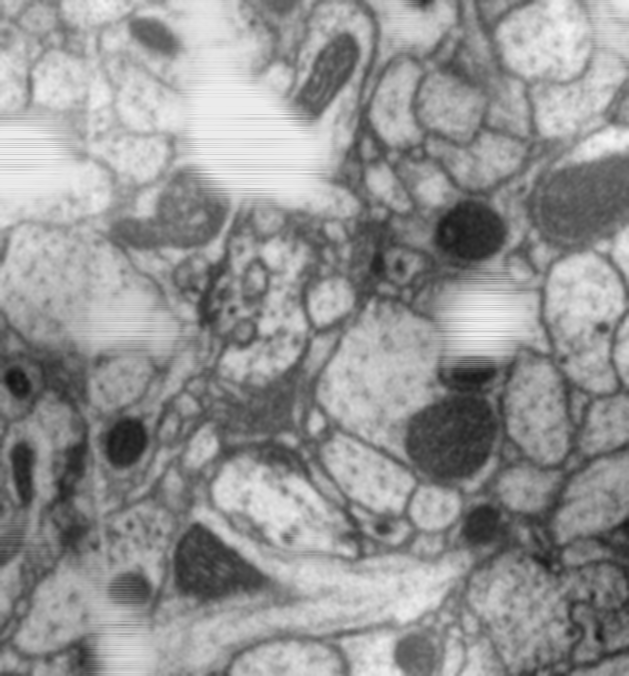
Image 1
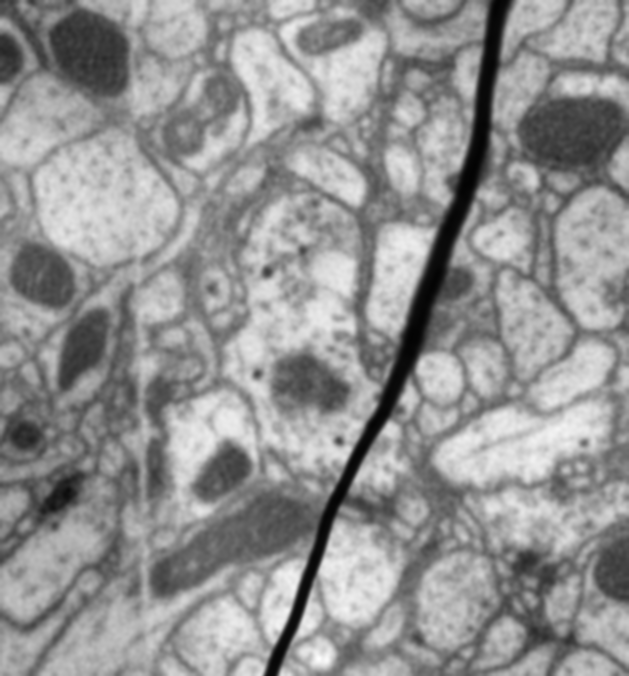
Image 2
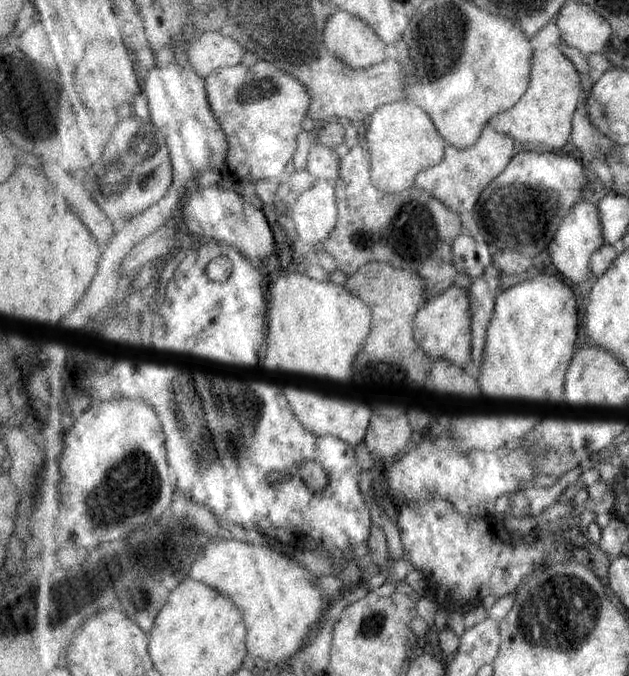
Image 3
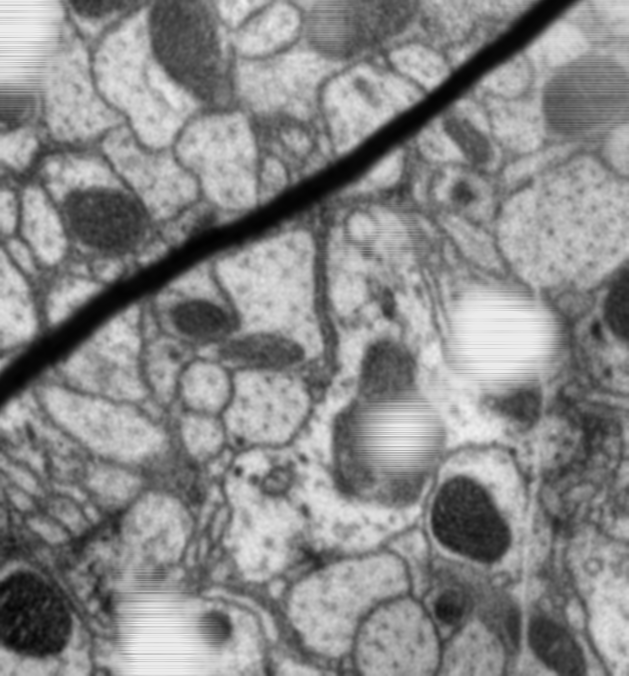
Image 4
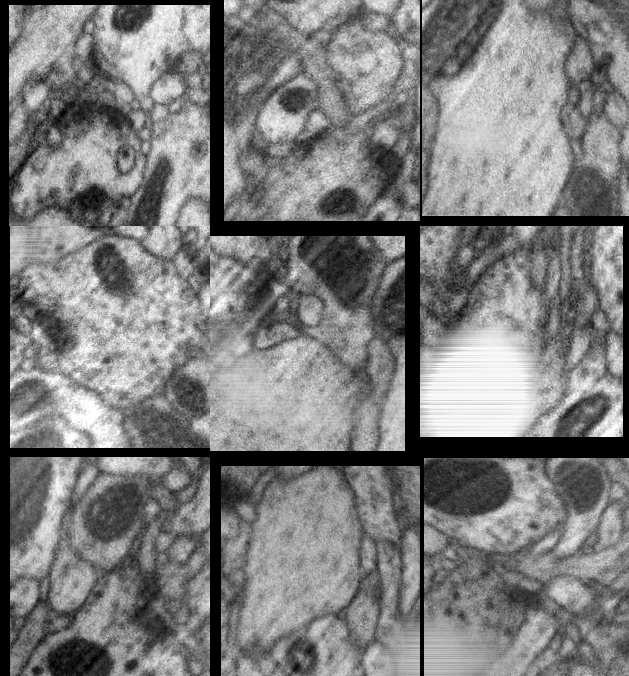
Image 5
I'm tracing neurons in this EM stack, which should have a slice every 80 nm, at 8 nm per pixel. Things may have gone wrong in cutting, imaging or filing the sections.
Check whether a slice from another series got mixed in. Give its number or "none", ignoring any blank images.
5

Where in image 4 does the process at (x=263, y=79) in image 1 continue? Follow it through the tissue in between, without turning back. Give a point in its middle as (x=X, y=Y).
(x=425, y=65)

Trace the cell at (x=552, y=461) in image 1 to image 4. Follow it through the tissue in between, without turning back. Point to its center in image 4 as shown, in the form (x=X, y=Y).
(x=101, y=359)

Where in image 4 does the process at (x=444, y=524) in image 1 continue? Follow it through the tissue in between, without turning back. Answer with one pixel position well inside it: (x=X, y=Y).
(x=202, y=387)

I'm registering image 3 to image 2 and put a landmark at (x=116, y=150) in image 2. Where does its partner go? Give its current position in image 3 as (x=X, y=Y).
(x=43, y=196)

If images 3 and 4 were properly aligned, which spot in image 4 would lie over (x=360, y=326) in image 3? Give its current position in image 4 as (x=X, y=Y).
(x=218, y=276)

